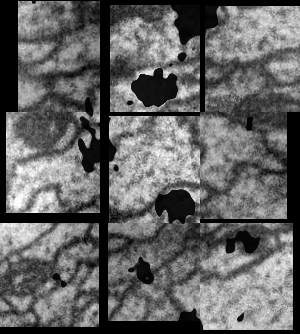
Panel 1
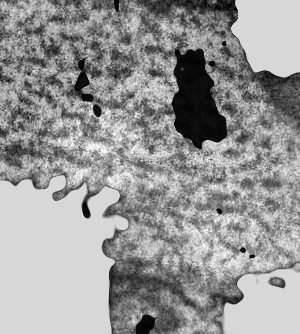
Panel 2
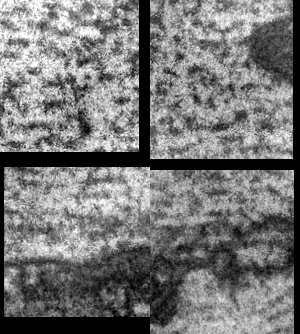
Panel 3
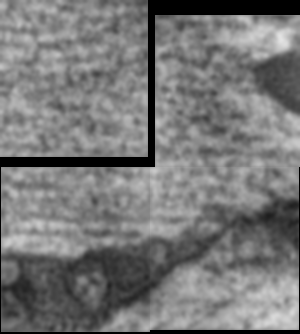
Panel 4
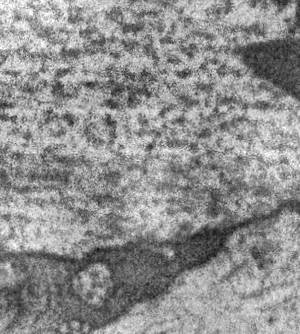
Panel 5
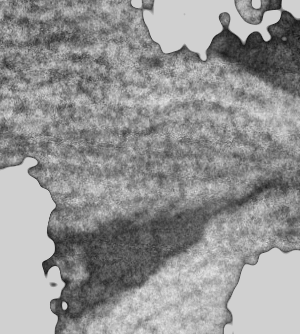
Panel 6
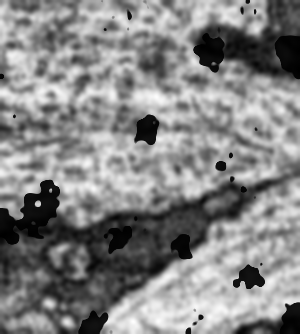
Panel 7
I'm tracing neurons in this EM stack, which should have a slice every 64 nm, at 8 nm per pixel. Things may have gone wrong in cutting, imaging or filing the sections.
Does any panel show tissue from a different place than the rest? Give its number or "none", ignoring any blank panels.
1

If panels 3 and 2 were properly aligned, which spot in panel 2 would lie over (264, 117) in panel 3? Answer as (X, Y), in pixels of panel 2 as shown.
(256, 151)

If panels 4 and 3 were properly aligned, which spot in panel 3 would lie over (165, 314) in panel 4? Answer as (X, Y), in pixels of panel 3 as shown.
(179, 323)

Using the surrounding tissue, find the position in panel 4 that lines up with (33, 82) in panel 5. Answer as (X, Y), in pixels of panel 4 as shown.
(26, 71)

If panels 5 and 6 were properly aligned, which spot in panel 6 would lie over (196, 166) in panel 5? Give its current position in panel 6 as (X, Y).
(171, 154)

